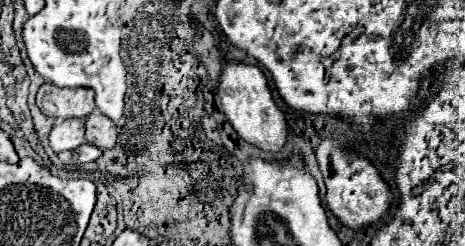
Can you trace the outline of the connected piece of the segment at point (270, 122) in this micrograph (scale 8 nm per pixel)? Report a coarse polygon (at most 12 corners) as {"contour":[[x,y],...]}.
{"contour":[[225,63],[219,97],[241,139],[269,153],[289,133],[259,67]]}

